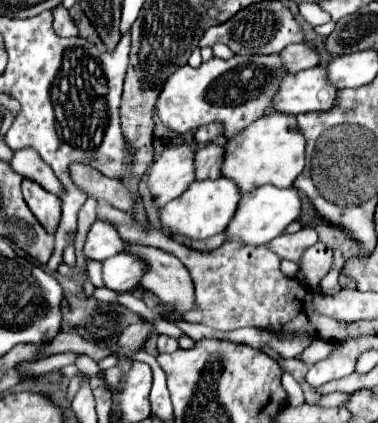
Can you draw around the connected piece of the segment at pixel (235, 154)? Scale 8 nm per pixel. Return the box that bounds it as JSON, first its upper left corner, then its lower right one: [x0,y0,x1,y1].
[222,115,304,193]

